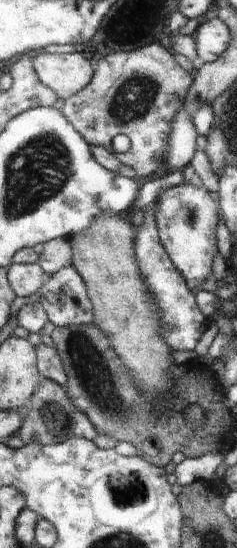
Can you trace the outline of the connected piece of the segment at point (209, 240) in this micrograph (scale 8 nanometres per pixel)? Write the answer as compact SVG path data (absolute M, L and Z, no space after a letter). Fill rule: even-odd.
M181 183L163 191L154 205L156 225L167 253L180 273L184 273L187 285L191 289L196 289L196 292L202 290L204 281L212 273L212 261L216 255L216 227L218 227L216 203L204 188Z

